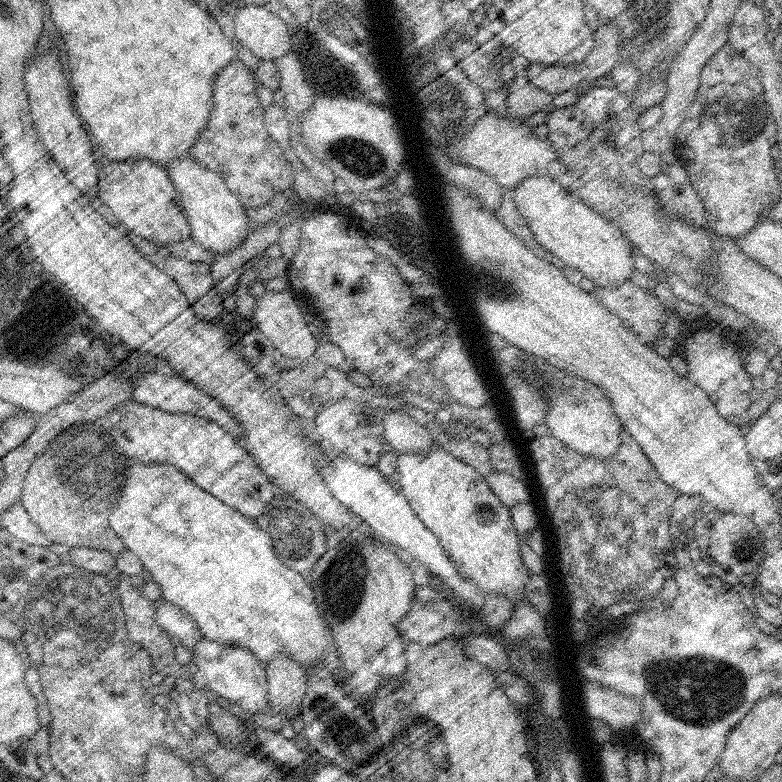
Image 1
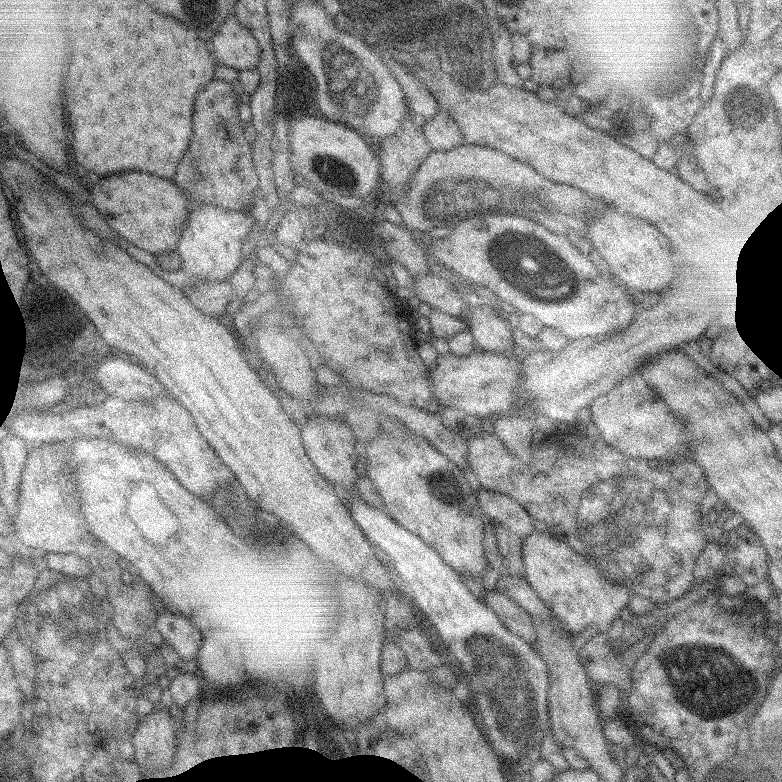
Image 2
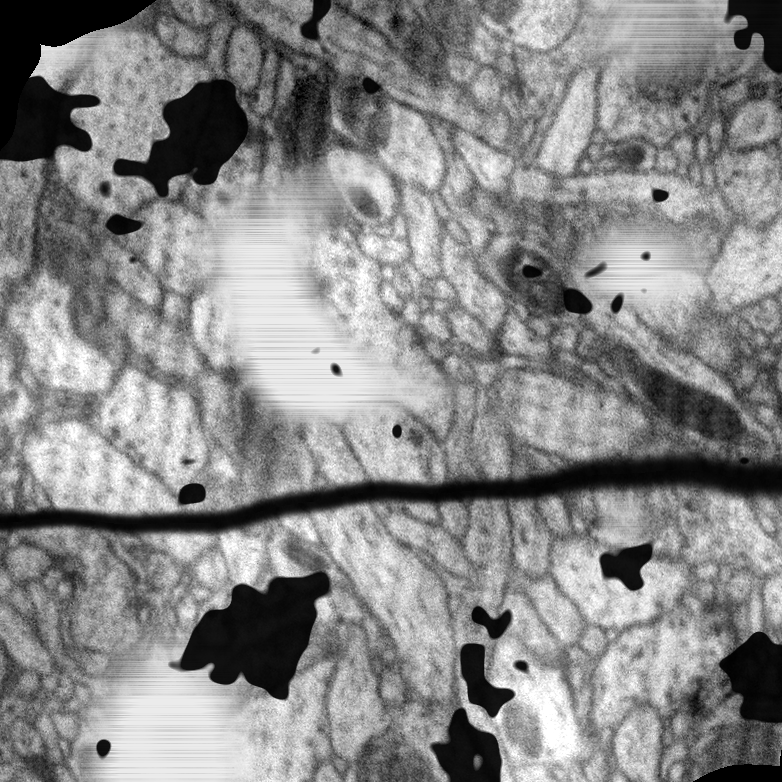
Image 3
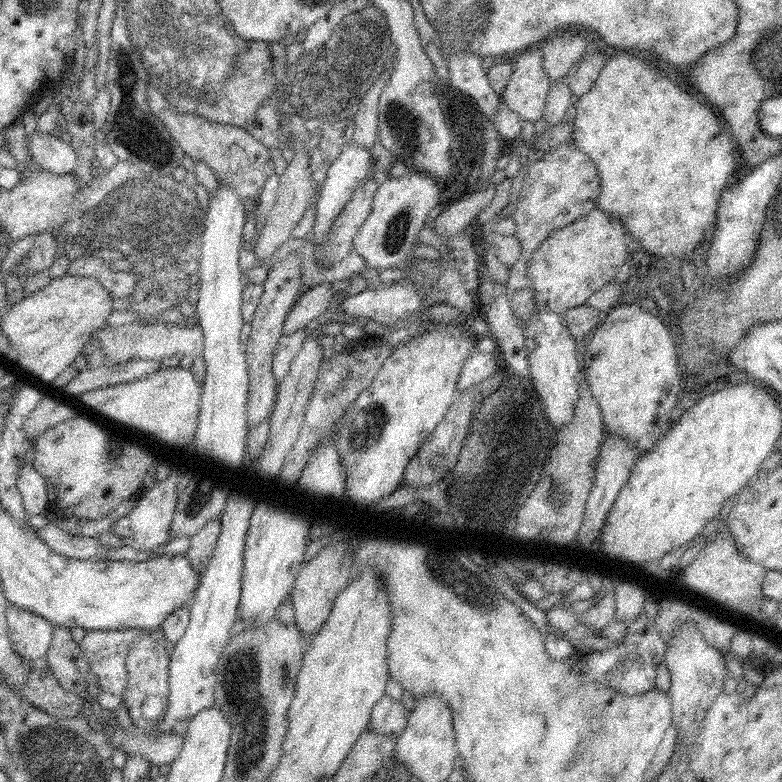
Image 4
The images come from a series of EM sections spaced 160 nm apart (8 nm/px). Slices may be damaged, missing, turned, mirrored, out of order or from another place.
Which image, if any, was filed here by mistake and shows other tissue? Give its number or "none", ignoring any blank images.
none

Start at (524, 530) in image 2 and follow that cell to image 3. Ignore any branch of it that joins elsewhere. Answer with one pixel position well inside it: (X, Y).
(557, 515)

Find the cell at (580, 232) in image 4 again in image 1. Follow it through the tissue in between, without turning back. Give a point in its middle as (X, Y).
(138, 191)

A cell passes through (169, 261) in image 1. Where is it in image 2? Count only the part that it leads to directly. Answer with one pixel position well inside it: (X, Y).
(212, 297)

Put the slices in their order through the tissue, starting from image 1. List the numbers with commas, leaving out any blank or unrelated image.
1, 2, 3, 4

